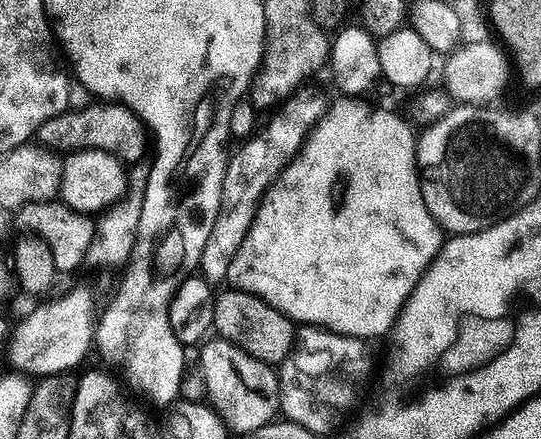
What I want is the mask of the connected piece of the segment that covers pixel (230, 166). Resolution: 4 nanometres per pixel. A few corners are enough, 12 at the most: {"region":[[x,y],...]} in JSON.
{"region":[[306,84],[229,155],[200,270],[221,283],[258,205],[326,115]]}

